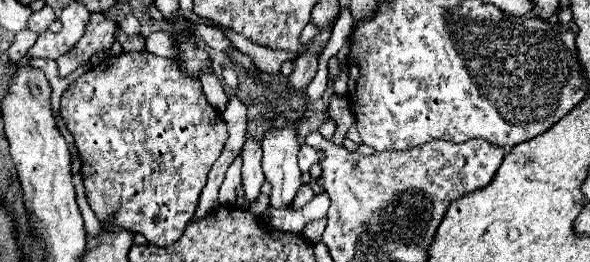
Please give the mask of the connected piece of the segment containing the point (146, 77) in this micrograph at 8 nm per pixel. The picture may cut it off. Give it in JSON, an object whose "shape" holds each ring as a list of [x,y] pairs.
{"shape":[[[125,52],[81,74],[61,96],[61,116],[79,150],[85,196],[99,222],[109,222],[111,208],[115,208],[117,228],[139,232],[153,246],[173,244],[191,222],[207,174],[227,140],[227,126],[205,100],[201,80],[183,78],[171,58]]]}

